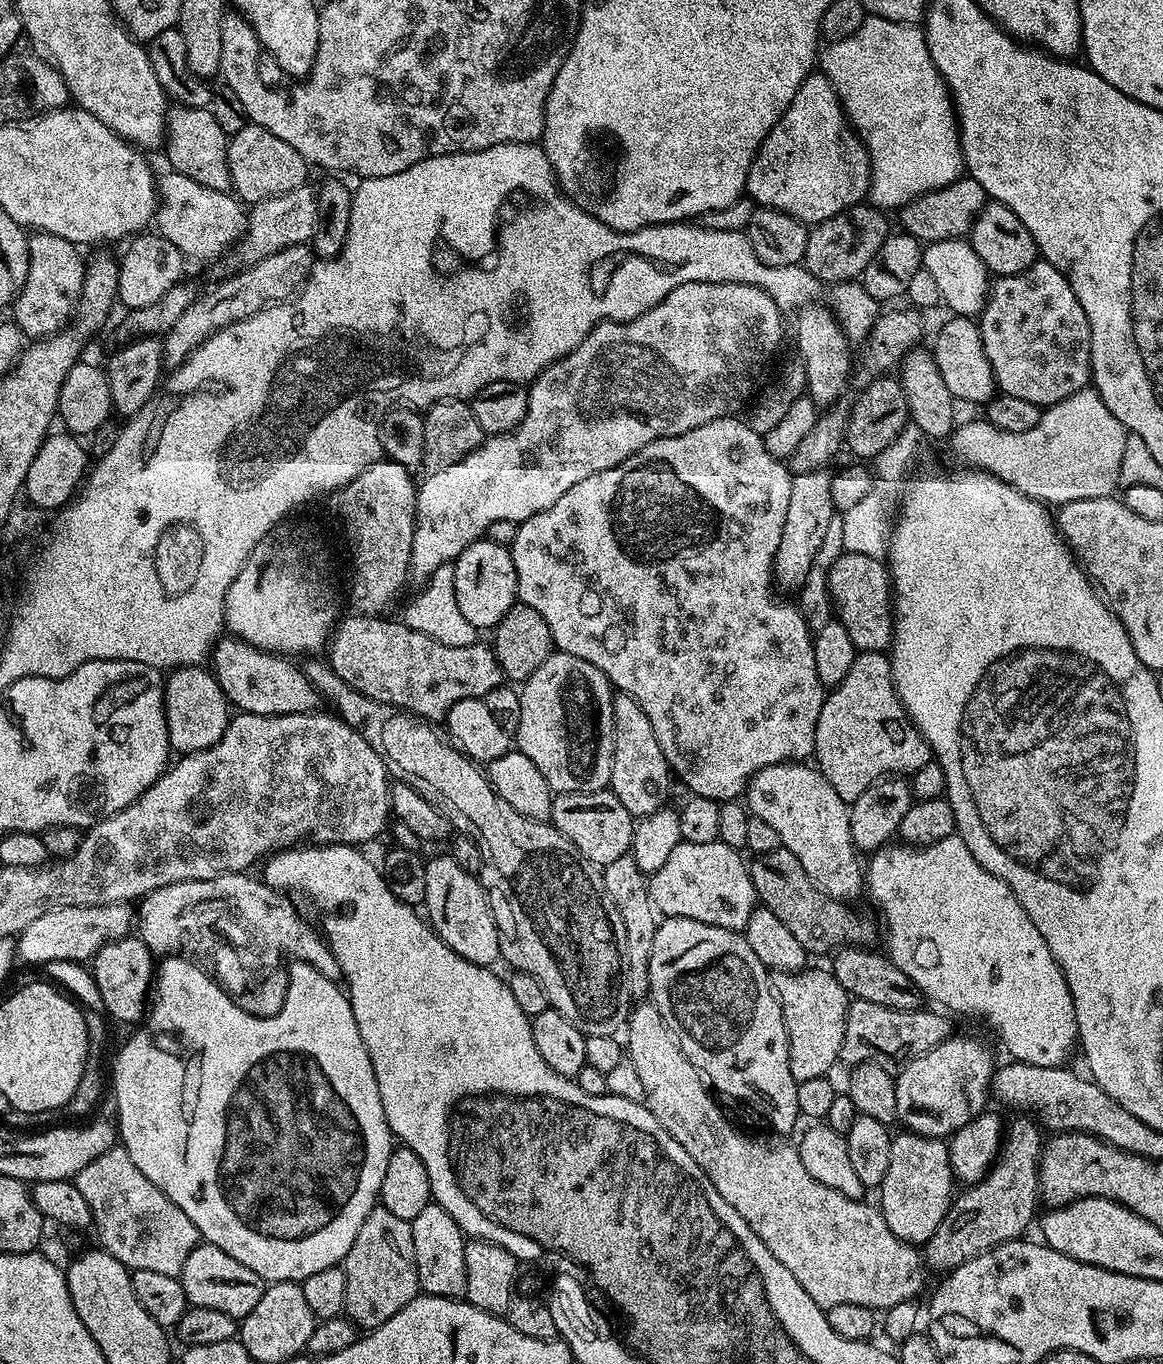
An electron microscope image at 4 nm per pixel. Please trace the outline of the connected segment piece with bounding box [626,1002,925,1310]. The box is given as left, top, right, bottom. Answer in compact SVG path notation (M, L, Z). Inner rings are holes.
M651 1002L637 1004L640 1005L637 1008L635 1005L631 1009L626 1021L626 1033L628 1032L626 1056L627 1059L634 1062L640 1075L642 1090L644 1091L643 1104L650 1110L650 1114L654 1114L654 1118L658 1118L658 1122L662 1122L662 1126L671 1134L674 1142L678 1142L682 1146L682 1150L686 1150L686 1154L690 1154L690 1158L694 1158L694 1162L698 1162L698 1166L702 1166L702 1174L706 1174L706 1178L710 1178L710 1182L714 1182L714 1190L718 1190L718 1194L722 1194L722 1198L726 1198L726 1202L730 1202L730 1206L734 1206L734 1210L738 1210L738 1214L742 1214L746 1226L750 1226L750 1230L754 1234L758 1234L758 1238L764 1243L766 1250L770 1250L770 1254L774 1254L774 1258L778 1258L778 1262L782 1262L782 1266L786 1266L786 1270L790 1270L790 1274L794 1274L794 1278L798 1278L798 1286L802 1286L802 1290L806 1290L806 1294L810 1294L810 1298L814 1298L814 1302L818 1302L818 1306L825 1310L843 1304L866 1306L873 1310L887 1310L898 1306L903 1300L916 1300L919 1297L919 1292L924 1288L925 1269L922 1267L921 1253L913 1245L906 1244L894 1234L890 1234L890 1226L886 1226L879 1207L875 1203L868 1204L869 1202L864 1200L851 1200L846 1198L846 1194L838 1194L838 1190L830 1190L830 1186L822 1186L822 1182L818 1182L818 1178L814 1178L807 1172L800 1157L800 1149L795 1143L775 1144L772 1140L755 1140L754 1137L739 1132L724 1117L723 1110L716 1105L715 1098L717 1099L717 1097L710 1091L704 1077L690 1062L690 1058L686 1058L686 1054L682 1054L682 1046L678 1042L678 1038L670 1030L670 1026L666 1026L662 1014L658 1014L656 1005Z

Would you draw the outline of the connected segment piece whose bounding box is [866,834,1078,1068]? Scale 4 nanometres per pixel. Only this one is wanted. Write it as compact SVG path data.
M955 834L920 847L892 847L883 846L876 849L871 853L869 860L872 861L869 864L867 861L866 864L867 895L872 895L873 902L880 907L880 912L884 915L884 924L888 927L888 949L886 949L888 959L894 962L894 966L898 966L898 970L902 970L902 974L906 974L906 978L910 978L910 982L914 982L914 986L920 989L927 999L929 996L936 1003L933 1005L939 1006L949 1013L961 1012L964 1016L981 1016L986 1023L996 1028L1005 1050L1012 1055L1009 1057L1013 1061L1030 1066L1061 1067L1067 1061L1064 1059L1071 1054L1072 1048L1074 1052L1078 1044L1072 991L1058 962L1054 962L1054 954L1050 954L1050 946L1046 946L1046 938L1042 938L1042 934L1038 934L1038 926L1026 914L1022 902L1018 902L1018 898L1012 893L1010 886L1006 886L1006 882L1002 882L1002 878L994 878L994 874L985 870L974 858L974 854L970 854L970 850L966 850L966 842L962 842L962 838Z

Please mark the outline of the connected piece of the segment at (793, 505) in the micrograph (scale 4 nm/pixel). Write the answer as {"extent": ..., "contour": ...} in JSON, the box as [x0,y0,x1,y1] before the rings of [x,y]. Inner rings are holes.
{"extent":[772,468,837,590],"contour":[[[823,468],[792,477],[786,526],[782,526],[782,542],[778,542],[778,554],[772,567],[775,583],[781,589],[784,587],[798,590],[804,585],[806,574],[810,574],[810,566],[814,562],[814,554],[818,554],[818,546],[822,546],[822,534],[826,534],[826,526],[830,526],[830,518],[837,515],[830,494],[832,477],[833,473]]]}

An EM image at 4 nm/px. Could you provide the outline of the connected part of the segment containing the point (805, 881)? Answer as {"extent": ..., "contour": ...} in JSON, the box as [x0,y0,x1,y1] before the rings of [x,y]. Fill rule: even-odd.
{"extent":[748,847,876,954],"contour":[[[781,847],[770,854],[756,856],[753,861],[748,864],[748,873],[754,882],[757,901],[790,926],[790,934],[802,942],[809,954],[832,954],[837,948],[845,946],[871,945],[871,940],[876,936],[875,922],[868,916],[859,916],[852,909],[855,907],[845,901],[830,898],[816,889],[806,870],[802,870],[802,862],[798,862],[790,850]]]}

